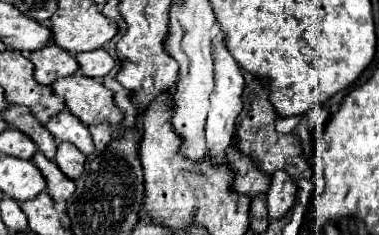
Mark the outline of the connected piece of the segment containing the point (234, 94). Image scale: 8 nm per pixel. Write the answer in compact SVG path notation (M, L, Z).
M219 39L217 41L217 59L215 59L215 89L211 93L211 111L207 117L207 155L213 165L225 165L227 151L231 147L231 139L235 135L235 119L241 113L241 95L243 95L243 73L237 65L237 61L231 57L227 51L225 43Z

